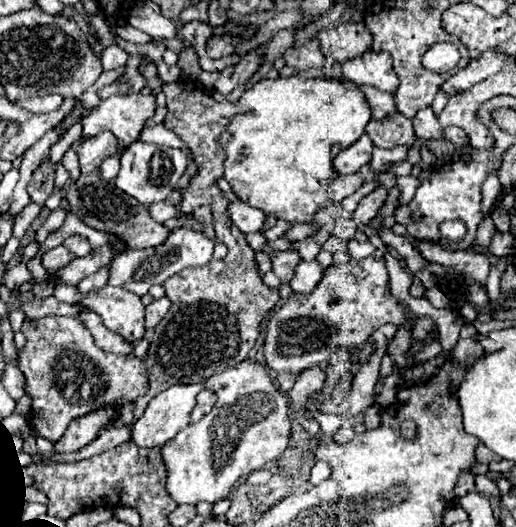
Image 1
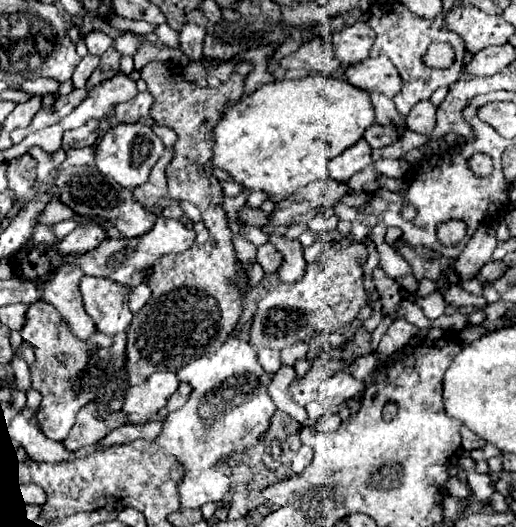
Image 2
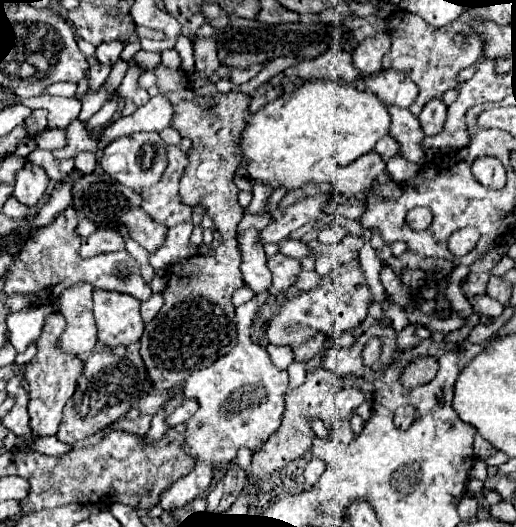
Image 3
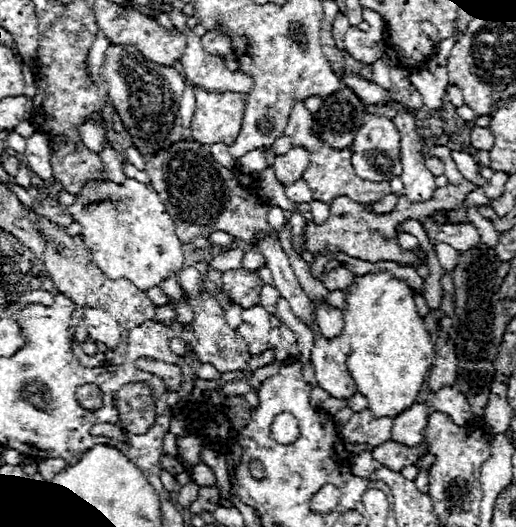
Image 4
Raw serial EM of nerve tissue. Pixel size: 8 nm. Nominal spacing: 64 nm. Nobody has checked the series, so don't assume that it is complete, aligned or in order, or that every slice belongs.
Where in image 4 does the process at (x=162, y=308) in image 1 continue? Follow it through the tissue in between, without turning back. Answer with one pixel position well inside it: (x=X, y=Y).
(x=220, y=153)

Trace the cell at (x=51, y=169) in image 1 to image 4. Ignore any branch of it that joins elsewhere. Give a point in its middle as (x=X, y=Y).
(x=367, y=47)

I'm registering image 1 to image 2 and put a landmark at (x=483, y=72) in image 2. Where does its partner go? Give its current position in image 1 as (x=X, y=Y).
(x=487, y=71)

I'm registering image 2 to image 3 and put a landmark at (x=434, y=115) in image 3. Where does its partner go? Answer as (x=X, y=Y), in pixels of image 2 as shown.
(x=423, y=108)

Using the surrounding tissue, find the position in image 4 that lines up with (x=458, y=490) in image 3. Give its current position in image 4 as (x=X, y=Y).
(x=11, y=437)

